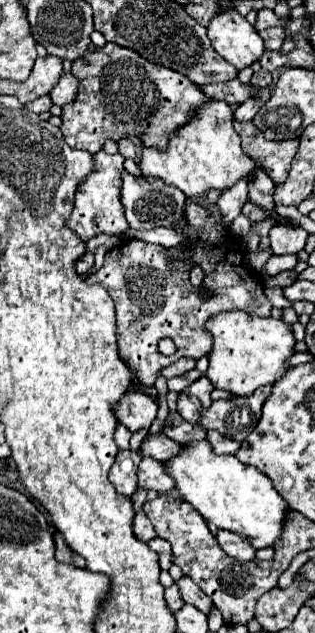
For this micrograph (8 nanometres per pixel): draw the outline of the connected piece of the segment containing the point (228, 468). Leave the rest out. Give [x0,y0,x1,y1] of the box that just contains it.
[164,441,288,549]

